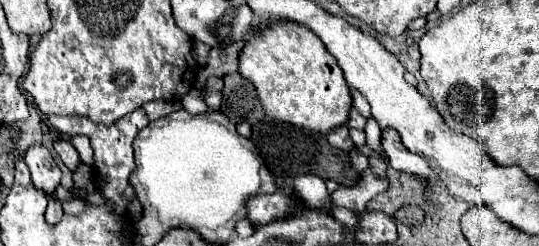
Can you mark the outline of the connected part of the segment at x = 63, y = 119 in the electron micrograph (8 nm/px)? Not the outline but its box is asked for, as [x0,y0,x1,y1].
[50,110,148,212]

